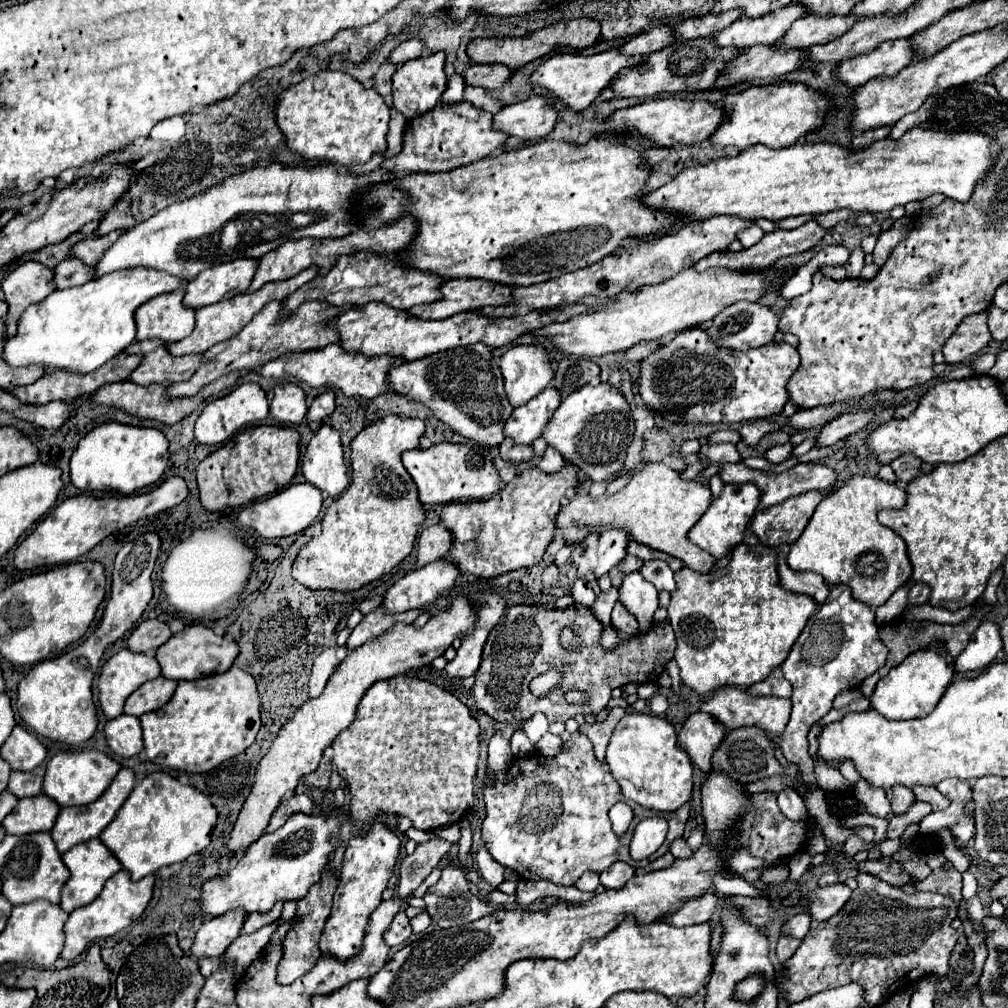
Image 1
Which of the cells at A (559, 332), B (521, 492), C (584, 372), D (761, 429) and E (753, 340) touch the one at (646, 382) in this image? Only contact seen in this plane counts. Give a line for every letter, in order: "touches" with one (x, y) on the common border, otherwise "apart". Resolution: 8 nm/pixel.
A: touches (680, 332)
B: apart
C: apart
D: touches (755, 419)
E: touches (733, 349)

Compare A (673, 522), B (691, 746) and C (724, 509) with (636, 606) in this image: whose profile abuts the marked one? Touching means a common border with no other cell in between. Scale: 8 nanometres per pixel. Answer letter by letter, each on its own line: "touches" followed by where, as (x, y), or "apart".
A: apart
B: apart
C: apart

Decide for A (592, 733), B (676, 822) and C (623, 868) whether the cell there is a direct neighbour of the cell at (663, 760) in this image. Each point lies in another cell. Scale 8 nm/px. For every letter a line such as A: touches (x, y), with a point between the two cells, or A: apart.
A: touches (611, 734)
B: touches (675, 809)
C: apart

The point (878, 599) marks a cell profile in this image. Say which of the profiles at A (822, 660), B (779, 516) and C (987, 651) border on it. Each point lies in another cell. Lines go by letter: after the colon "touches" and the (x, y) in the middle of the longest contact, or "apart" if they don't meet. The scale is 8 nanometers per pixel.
A: touches (852, 594)
B: touches (809, 520)
C: apart

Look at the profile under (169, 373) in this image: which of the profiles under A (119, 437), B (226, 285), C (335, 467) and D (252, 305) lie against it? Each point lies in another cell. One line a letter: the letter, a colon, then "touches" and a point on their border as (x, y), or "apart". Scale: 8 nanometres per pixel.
A: apart
B: apart
C: apart
D: touches (181, 355)

